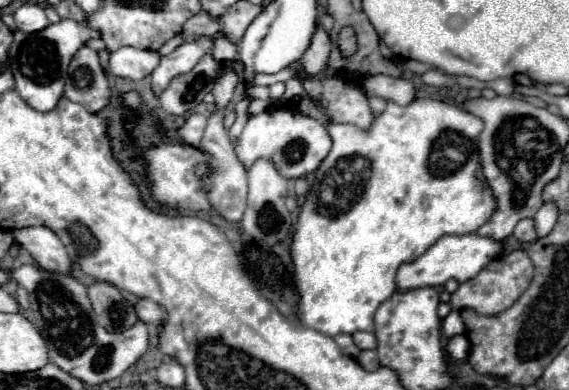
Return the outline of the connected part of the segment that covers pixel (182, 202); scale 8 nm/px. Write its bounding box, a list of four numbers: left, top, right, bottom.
[146,142,210,212]

